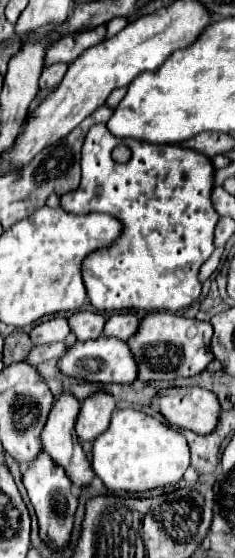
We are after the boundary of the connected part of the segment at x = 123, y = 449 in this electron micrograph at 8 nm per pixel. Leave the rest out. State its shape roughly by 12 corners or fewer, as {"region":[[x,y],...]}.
{"region":[[135,409],[115,411],[91,467],[111,491],[177,485],[187,439]]}

